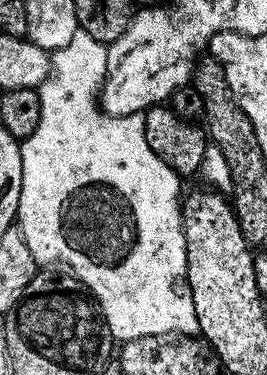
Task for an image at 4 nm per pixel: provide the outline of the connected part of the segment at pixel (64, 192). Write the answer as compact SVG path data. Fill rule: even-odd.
M77 29L74 37L62 49L51 52L48 76L38 88L40 96L40 116L38 129L30 133L28 139L20 143L20 156L22 157L22 193L16 210L16 223L22 237L26 237L26 245L30 253L40 265L52 265L57 259L57 264L63 265L77 280L90 292L100 308L103 326L117 341L137 339L147 335L163 335L165 337L192 337L199 332L198 317L194 313L194 301L188 284L188 262L186 261L186 237L184 236L184 217L182 214L182 191L180 195L181 176L170 169L146 145L144 132L144 116L127 115L114 117L106 115L98 106L100 87L106 77L106 61L108 48L103 43L94 41L90 33Z

